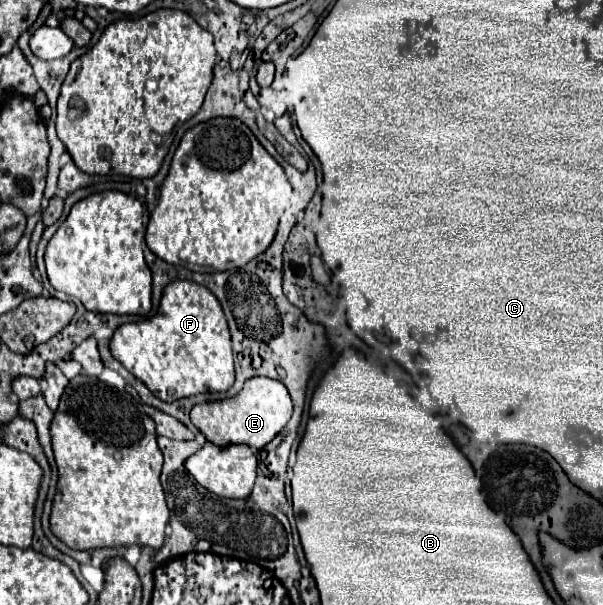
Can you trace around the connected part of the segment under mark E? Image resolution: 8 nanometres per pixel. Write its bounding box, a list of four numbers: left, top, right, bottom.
[191,376,293,450]

